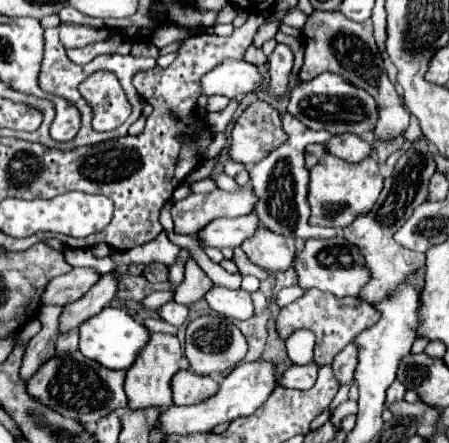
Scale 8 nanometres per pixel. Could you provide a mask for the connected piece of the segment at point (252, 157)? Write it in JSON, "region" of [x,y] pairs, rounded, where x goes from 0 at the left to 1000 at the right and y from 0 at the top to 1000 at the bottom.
{"region":[[[568,228],[537,255],[519,287],[510,354],[523,368],[568,372],[630,318],[635,300],[621,251],[590,228]]]}

